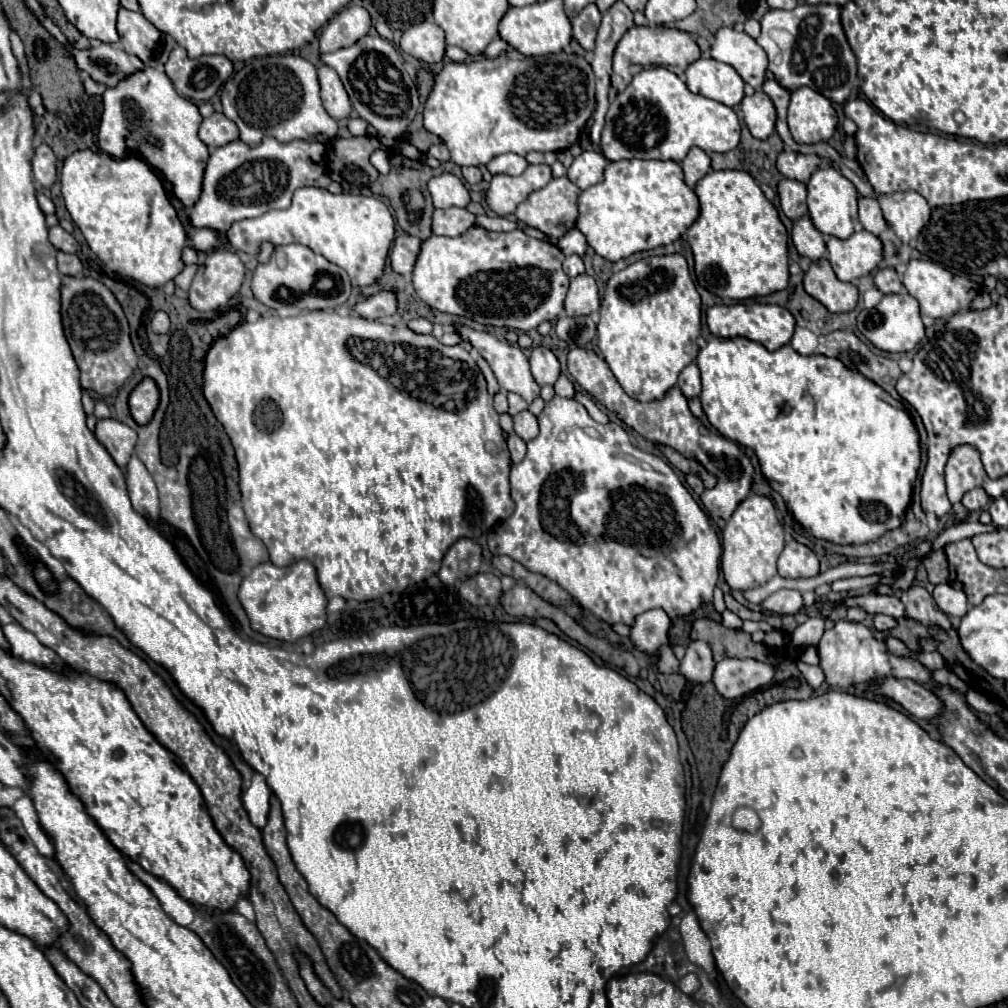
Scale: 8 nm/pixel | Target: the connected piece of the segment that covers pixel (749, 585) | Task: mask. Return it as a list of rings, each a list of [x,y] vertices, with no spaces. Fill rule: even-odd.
[[[748,496],[740,502],[722,532],[722,572],[732,590],[752,590],[776,576],[776,560],[784,548],[782,524],[776,518],[774,502],[766,496]]]

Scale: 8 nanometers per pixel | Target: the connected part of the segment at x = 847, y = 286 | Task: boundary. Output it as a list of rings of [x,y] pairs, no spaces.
[[[820,258],[810,264],[804,276],[804,288],[830,312],[850,312],[858,302],[858,288],[850,282],[838,280],[828,258]]]

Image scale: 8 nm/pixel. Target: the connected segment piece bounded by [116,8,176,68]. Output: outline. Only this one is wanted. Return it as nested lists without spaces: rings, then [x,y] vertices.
[[[126,8],[118,10],[118,36],[126,52],[138,56],[146,66],[164,64],[170,50],[174,48],[174,38],[154,28],[142,12],[132,12]]]

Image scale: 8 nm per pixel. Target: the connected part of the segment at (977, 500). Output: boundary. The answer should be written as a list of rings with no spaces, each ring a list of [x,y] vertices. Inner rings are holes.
[[[976,488],[973,493],[969,493],[969,505],[965,505],[965,507],[969,511],[982,510],[986,508],[989,499],[989,497],[985,497],[985,491],[982,488]]]

